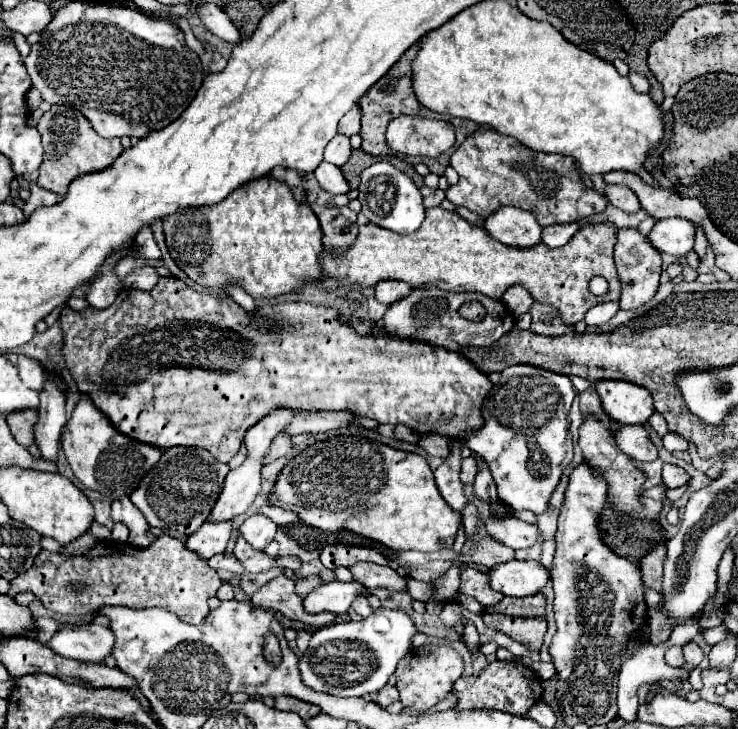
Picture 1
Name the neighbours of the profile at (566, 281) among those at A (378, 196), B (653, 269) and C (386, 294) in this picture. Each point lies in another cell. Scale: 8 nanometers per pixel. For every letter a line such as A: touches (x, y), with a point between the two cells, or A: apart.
A: touches (395, 231)
B: touches (615, 265)
C: touches (395, 279)

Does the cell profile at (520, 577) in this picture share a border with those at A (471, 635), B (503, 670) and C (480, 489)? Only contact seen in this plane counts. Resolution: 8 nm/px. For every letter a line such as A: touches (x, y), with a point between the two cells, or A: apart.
A: apart
B: apart
C: apart

